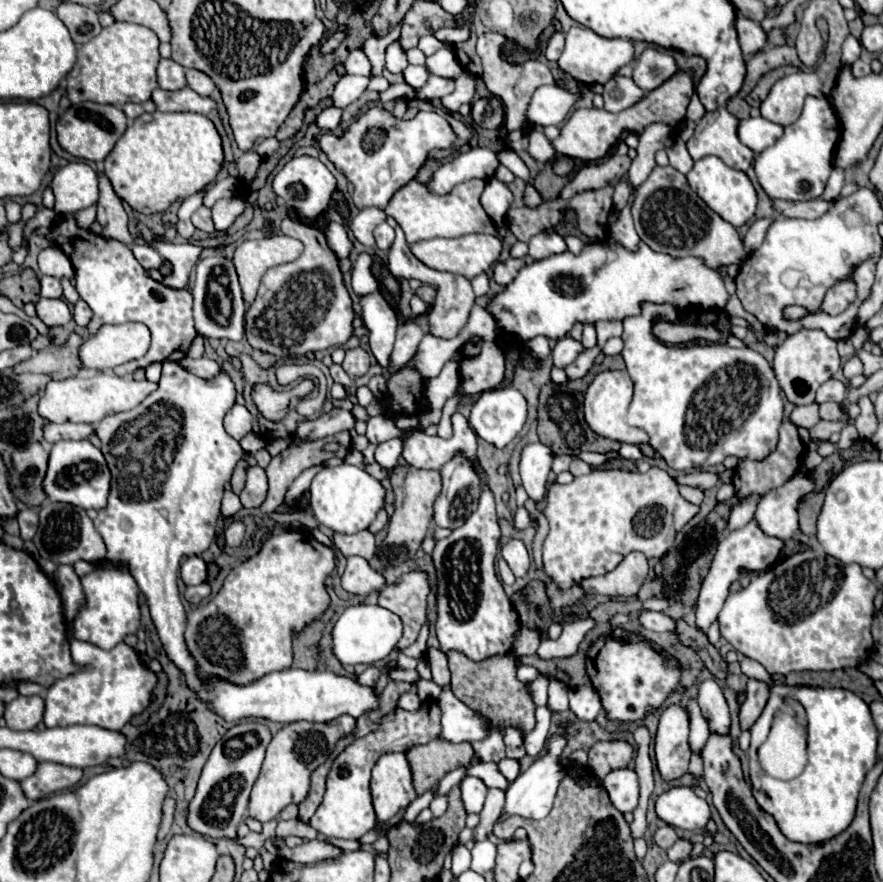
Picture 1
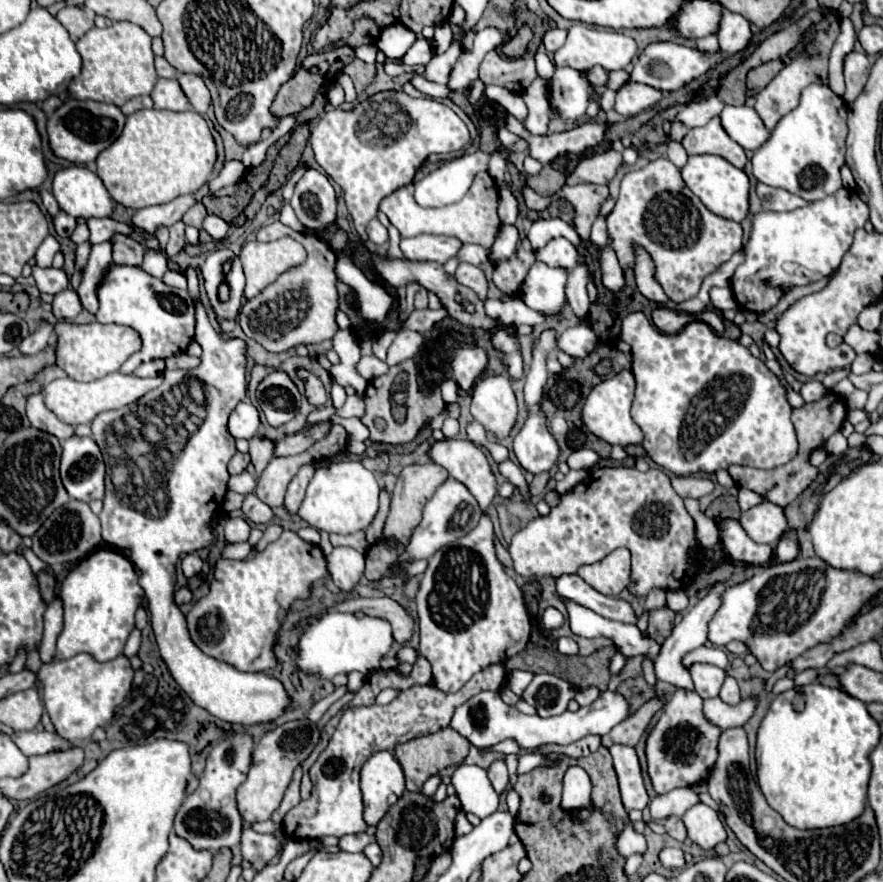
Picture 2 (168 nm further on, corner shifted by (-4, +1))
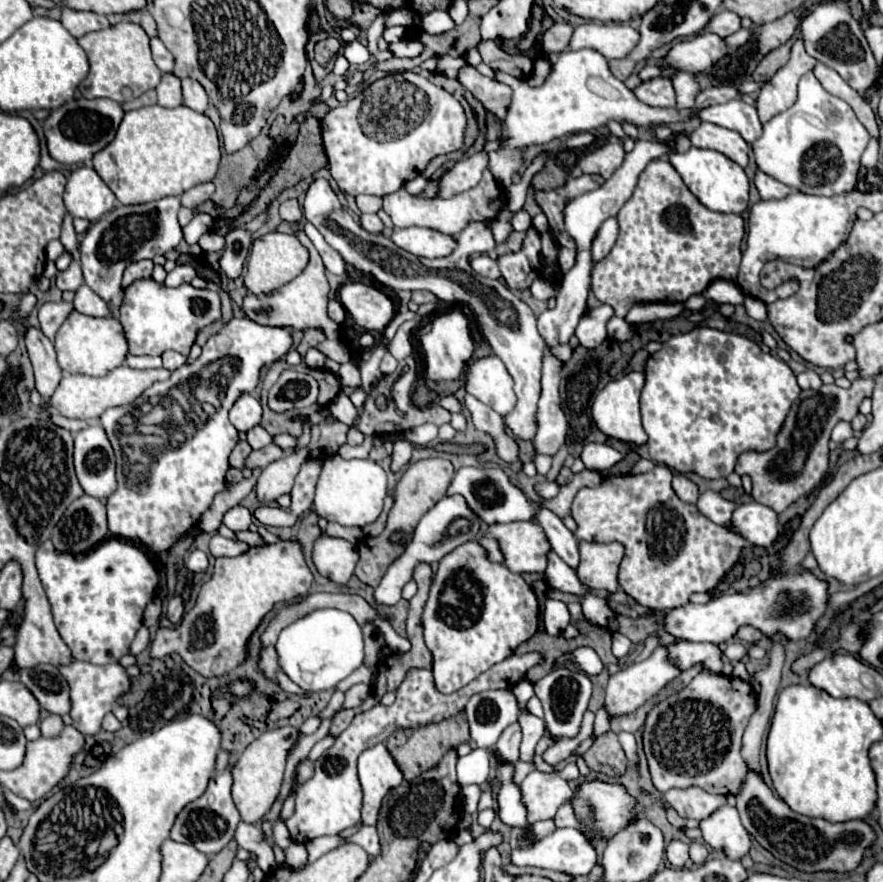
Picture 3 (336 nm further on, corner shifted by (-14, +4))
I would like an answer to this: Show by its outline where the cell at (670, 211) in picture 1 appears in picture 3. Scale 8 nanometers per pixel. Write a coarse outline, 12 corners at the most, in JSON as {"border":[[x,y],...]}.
{"border":[[668,160],[620,208],[592,292],[624,318],[736,280],[744,222]]}

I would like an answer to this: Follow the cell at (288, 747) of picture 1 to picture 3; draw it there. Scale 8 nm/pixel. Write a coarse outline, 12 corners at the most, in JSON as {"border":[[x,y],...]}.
{"border":[[292,726],[260,734],[236,758],[232,800],[256,824],[276,802]]}

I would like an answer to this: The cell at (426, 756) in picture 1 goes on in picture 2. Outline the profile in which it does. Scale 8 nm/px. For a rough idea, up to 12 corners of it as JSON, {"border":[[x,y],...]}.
{"border":[[446,727],[394,749],[406,789],[468,757],[468,739]]}

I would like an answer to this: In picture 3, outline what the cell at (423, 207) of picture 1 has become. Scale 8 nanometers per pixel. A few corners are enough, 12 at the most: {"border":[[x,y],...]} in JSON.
{"border":[[482,180],[452,198],[418,200],[404,188],[382,210],[396,228],[456,236],[470,220],[494,220],[504,190]]}

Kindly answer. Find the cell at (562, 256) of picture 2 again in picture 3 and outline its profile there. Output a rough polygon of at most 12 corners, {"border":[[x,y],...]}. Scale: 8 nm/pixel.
{"border":[[558,248],[560,272],[568,272],[574,266],[574,250]]}

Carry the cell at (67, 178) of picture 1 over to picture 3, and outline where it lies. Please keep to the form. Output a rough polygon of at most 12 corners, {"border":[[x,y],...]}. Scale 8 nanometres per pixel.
{"border":[[92,168],[70,174],[70,216],[96,222],[116,196]]}

